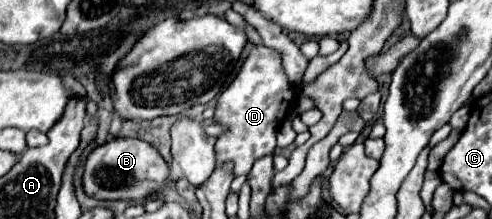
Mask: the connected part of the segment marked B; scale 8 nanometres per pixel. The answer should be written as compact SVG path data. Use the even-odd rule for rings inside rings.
M115 137L97 145L85 159L83 167L83 191L95 199L145 199L161 191L169 177L169 169L163 157L145 141Z

